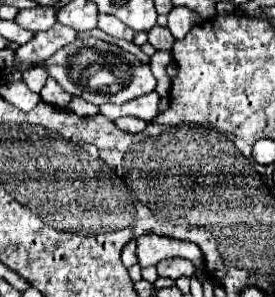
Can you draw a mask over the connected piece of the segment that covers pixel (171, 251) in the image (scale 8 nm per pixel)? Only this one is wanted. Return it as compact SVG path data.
M142 235L136 239L136 255L138 265L158 265L164 259L181 257L190 259L198 269L202 269L202 253L198 251L198 245L190 241L172 239L162 235Z

